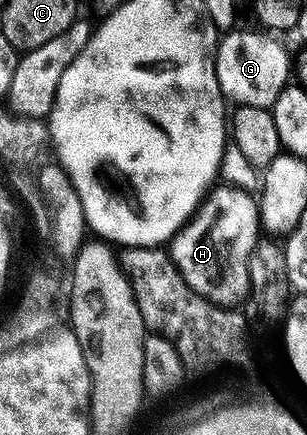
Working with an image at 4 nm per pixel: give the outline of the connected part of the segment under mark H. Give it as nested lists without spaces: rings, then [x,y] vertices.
[[[221,183],[206,192],[197,212],[175,234],[167,252],[191,291],[212,305],[237,307],[251,292],[250,265],[259,244],[257,233],[259,205],[254,194]]]

